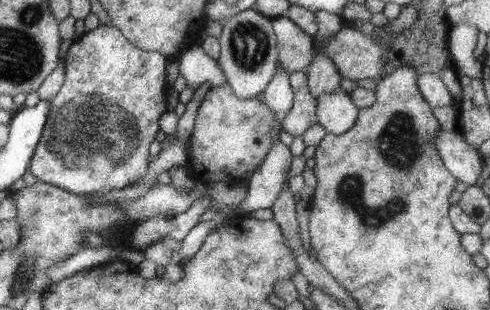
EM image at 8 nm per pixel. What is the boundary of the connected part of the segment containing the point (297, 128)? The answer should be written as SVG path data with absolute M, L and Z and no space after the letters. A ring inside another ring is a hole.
M306 70L293 72L290 81L293 104L282 121L283 131L300 138L308 128L318 123L318 101L311 93Z

